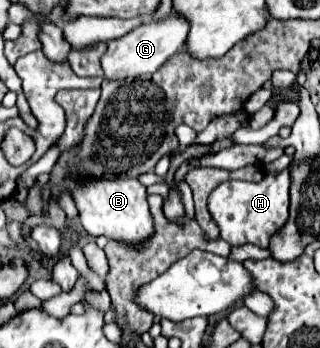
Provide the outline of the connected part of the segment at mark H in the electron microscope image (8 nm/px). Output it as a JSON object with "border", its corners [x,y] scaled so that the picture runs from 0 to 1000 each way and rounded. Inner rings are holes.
{"border":[[[903,483],[834,500],[816,523],[709,517],[684,529],[653,563],[653,609],[691,655],[691,684],[722,707],[797,701],[809,713],[841,707],[841,684],[897,638],[903,621]]]}

